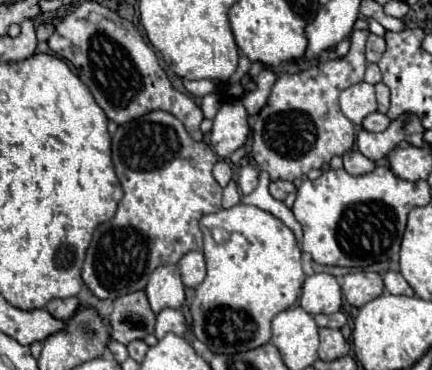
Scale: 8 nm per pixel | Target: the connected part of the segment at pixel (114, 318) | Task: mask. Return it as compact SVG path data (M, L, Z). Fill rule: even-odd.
M143 290L123 294L115 300L113 312L109 316L111 338L129 344L133 340L143 340L153 334L155 328L155 312L147 302L147 294Z

